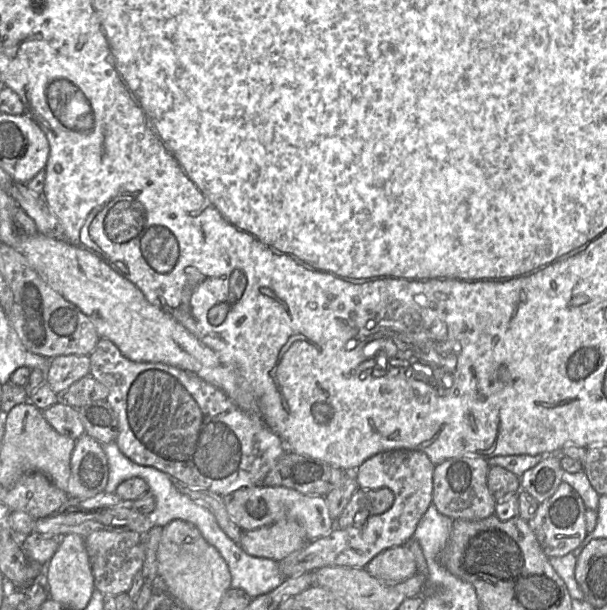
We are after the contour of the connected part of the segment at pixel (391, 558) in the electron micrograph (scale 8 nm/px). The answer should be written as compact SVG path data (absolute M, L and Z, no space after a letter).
M404 546L380 552L365 568L371 575L387 582L403 581L418 571L413 554Z

